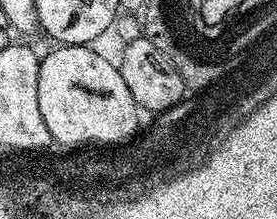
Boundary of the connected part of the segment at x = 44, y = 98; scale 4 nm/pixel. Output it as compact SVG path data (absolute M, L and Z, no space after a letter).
M61 44L53 49L40 59L37 96L37 104L41 104L41 120L45 120L45 128L49 128L52 139L63 146L83 146L86 142L123 142L131 137L134 139L141 111L133 100L132 92L126 87L119 67L98 56L90 45Z

